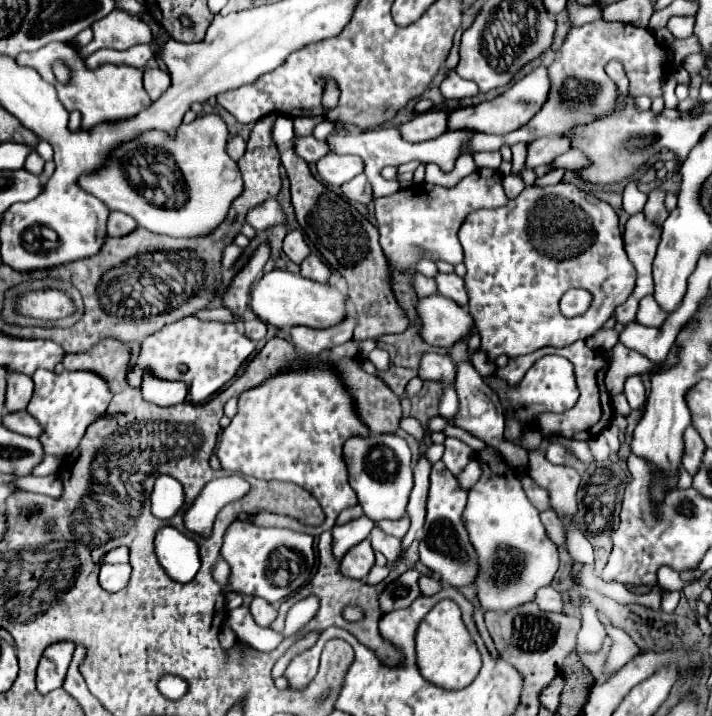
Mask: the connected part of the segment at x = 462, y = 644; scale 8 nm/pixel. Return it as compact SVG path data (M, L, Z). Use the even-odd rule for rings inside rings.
M441 600L420 622L417 630L417 664L423 678L441 688L459 690L475 680L477 672L481 670L481 654L465 628L461 611L455 602Z

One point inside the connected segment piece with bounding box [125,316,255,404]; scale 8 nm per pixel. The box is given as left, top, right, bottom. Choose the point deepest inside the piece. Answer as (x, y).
(205, 354)

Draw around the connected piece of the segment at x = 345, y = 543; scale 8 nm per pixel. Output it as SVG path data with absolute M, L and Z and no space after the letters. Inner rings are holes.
M367 516L351 520L349 524L343 524L343 526L335 526L333 528L333 556L337 558L337 562L341 562L341 558L351 546L363 542L373 530L373 526L375 522L369 520Z

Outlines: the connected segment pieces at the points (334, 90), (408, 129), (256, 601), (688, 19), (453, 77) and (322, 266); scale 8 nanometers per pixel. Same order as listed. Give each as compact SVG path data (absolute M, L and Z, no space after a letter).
M329 80L327 88L323 92L323 106L325 106L325 110L331 110L337 106L337 102L339 102L339 88L337 88L337 84L333 84L333 80Z
M429 110L413 116L409 122L399 126L401 134L409 142L425 142L445 134L447 128L447 112L445 110Z
M253 598L251 614L259 626L269 626L277 618L277 610L269 602L265 602L263 598Z
M673 16L667 28L675 38L689 38L693 34L693 16Z
M449 70L447 72L447 78L441 82L441 94L449 100L461 100L461 98L467 98L467 96L475 96L479 92L477 84L457 76L455 70Z
M314 252L309 254L301 264L301 274L315 282L327 282L331 276L329 266Z

